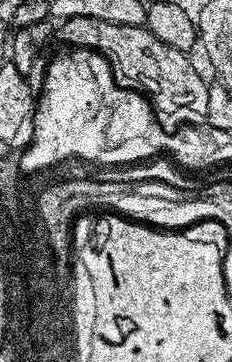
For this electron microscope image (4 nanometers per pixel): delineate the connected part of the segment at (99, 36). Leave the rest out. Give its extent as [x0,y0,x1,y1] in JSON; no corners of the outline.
[56,16,210,132]

